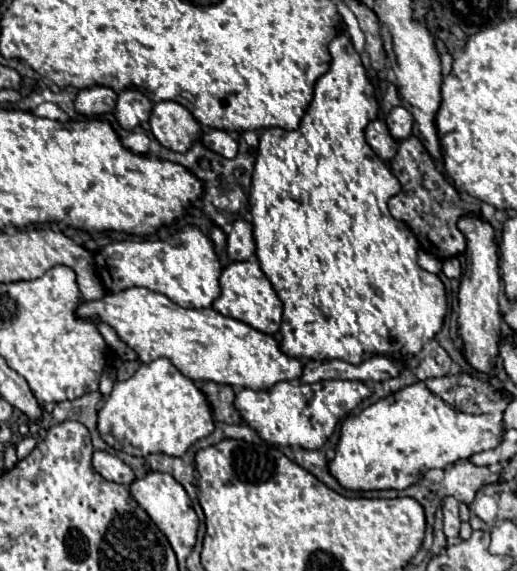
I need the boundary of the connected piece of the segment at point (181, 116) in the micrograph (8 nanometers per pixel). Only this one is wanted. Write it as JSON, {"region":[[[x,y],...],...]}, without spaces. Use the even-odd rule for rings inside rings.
{"region":[[[157,102],[149,124],[157,142],[173,152],[187,152],[203,134],[199,122],[179,102]]]}

